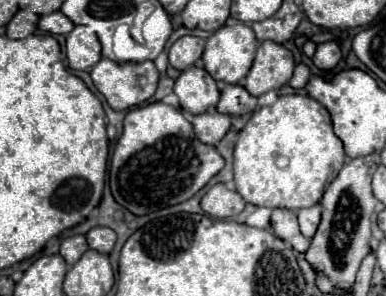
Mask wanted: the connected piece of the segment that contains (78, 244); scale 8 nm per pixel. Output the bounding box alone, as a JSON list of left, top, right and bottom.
[61,235,89,267]

